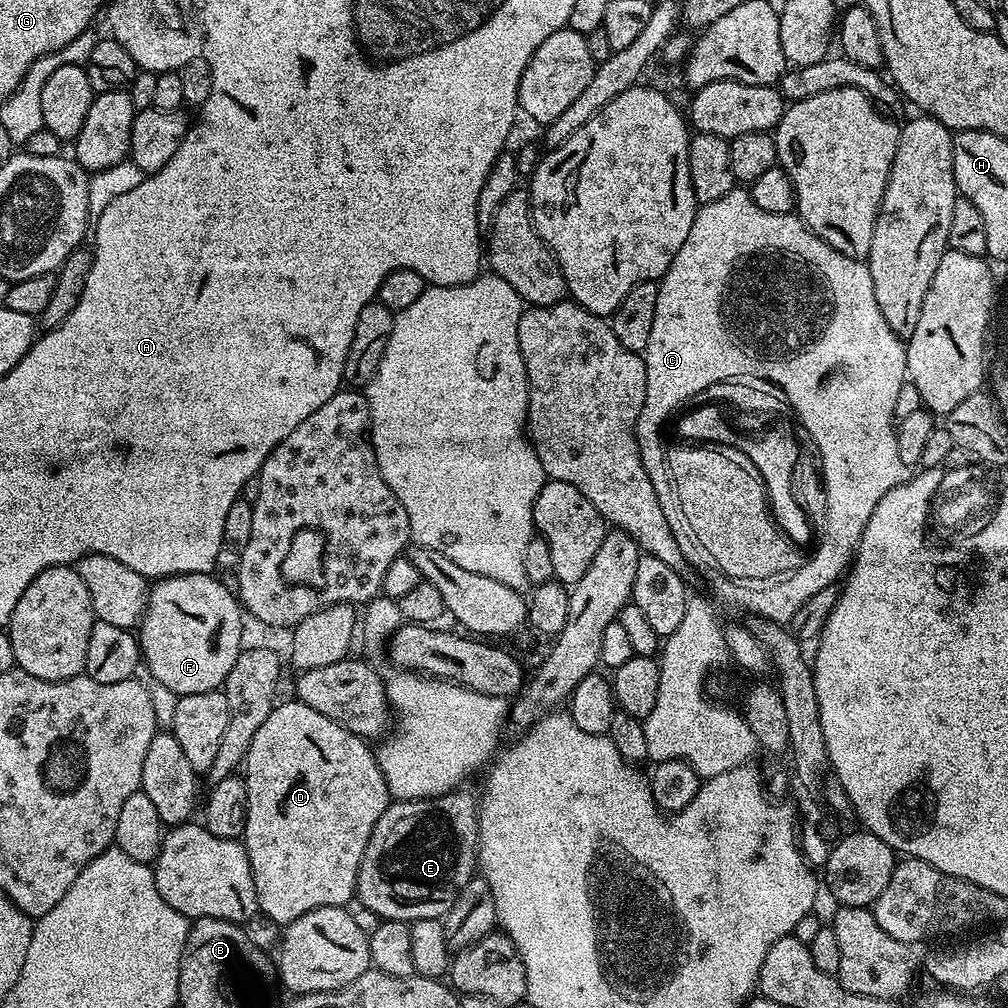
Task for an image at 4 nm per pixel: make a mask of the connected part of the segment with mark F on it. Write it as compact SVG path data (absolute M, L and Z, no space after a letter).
M212 572L165 576L163 580L155 581L148 590L148 604L144 607L144 617L138 625L142 662L149 667L150 674L157 682L166 686L166 690L177 698L223 689L226 674L230 674L234 662L238 662L238 654L245 643L246 616L237 593L214 577Z

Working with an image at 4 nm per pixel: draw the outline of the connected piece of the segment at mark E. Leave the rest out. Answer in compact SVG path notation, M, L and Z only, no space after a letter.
M468 786L453 788L445 796L435 796L429 800L398 800L389 803L388 809L378 818L378 822L372 828L370 842L366 846L366 854L362 854L362 862L358 866L358 878L356 879L355 899L368 912L373 912L380 920L439 920L447 916L454 906L458 894L466 886L466 882L474 879L474 873L478 868L478 845L480 843L480 813L478 811L477 793L472 793Z

